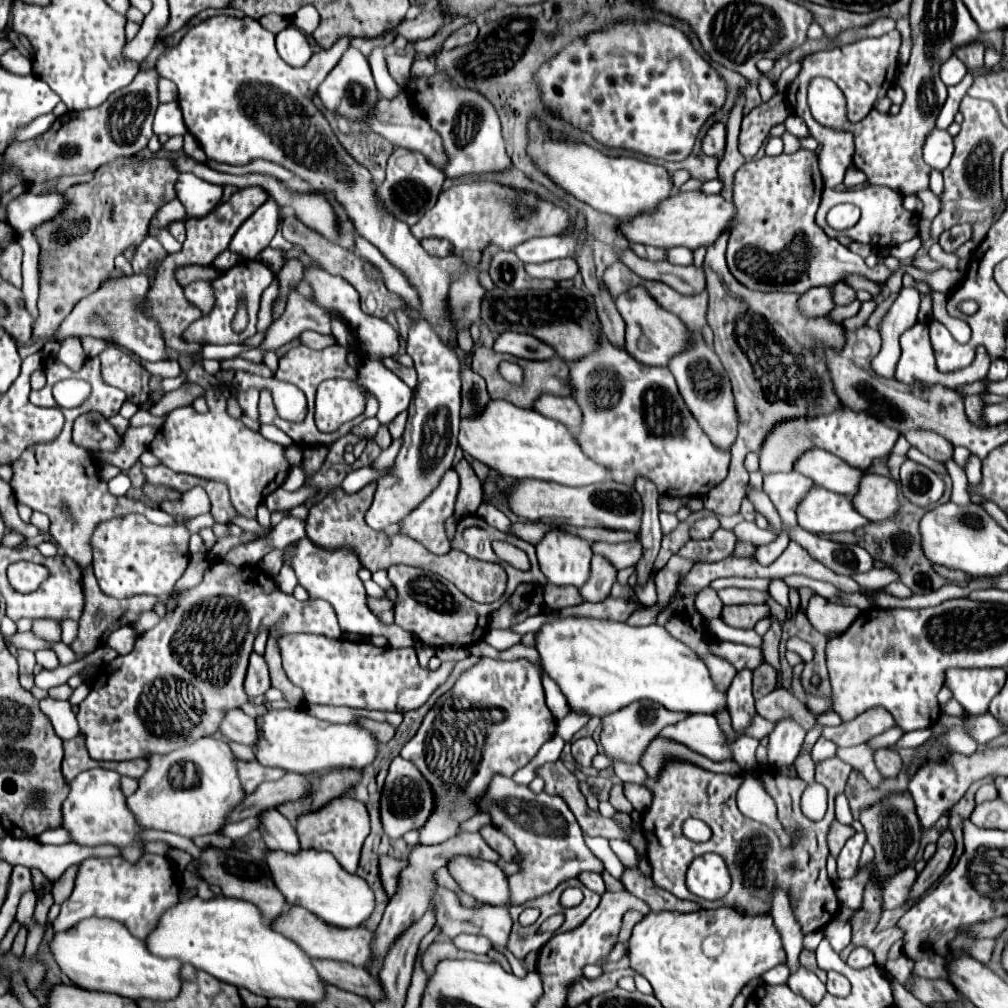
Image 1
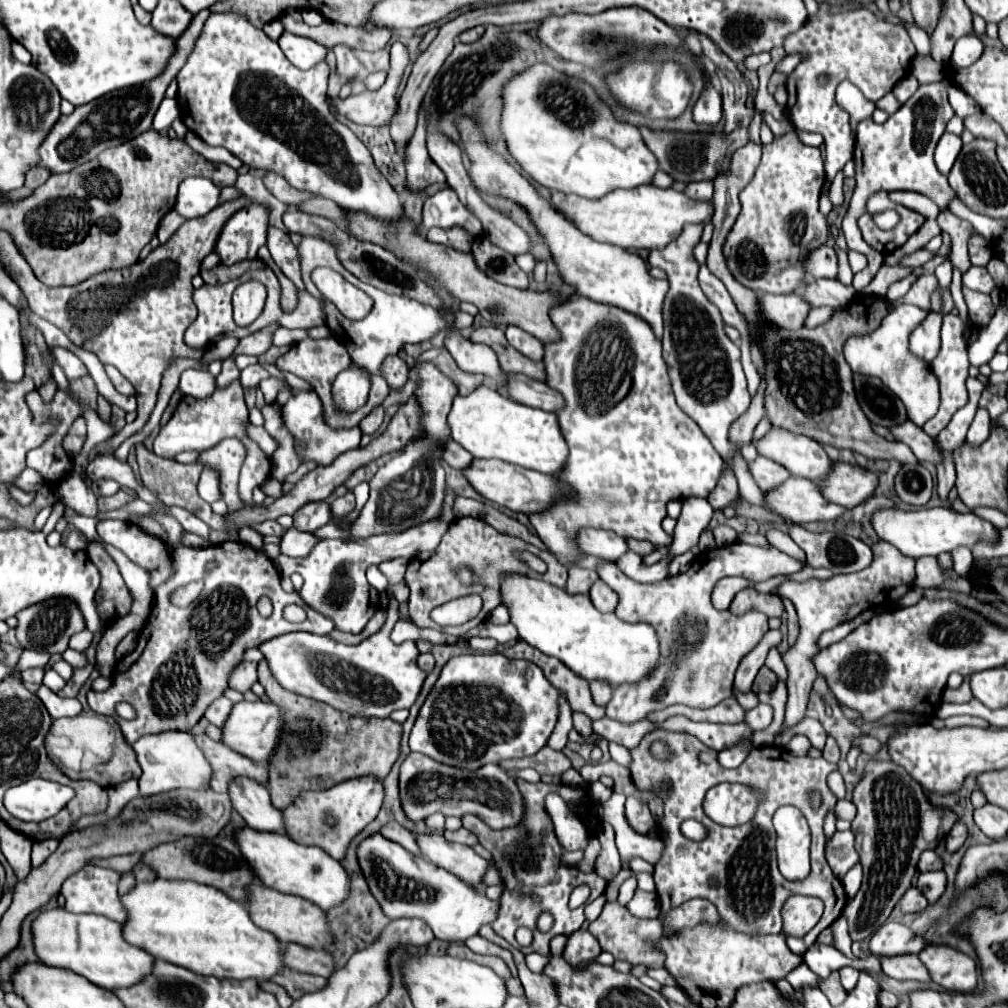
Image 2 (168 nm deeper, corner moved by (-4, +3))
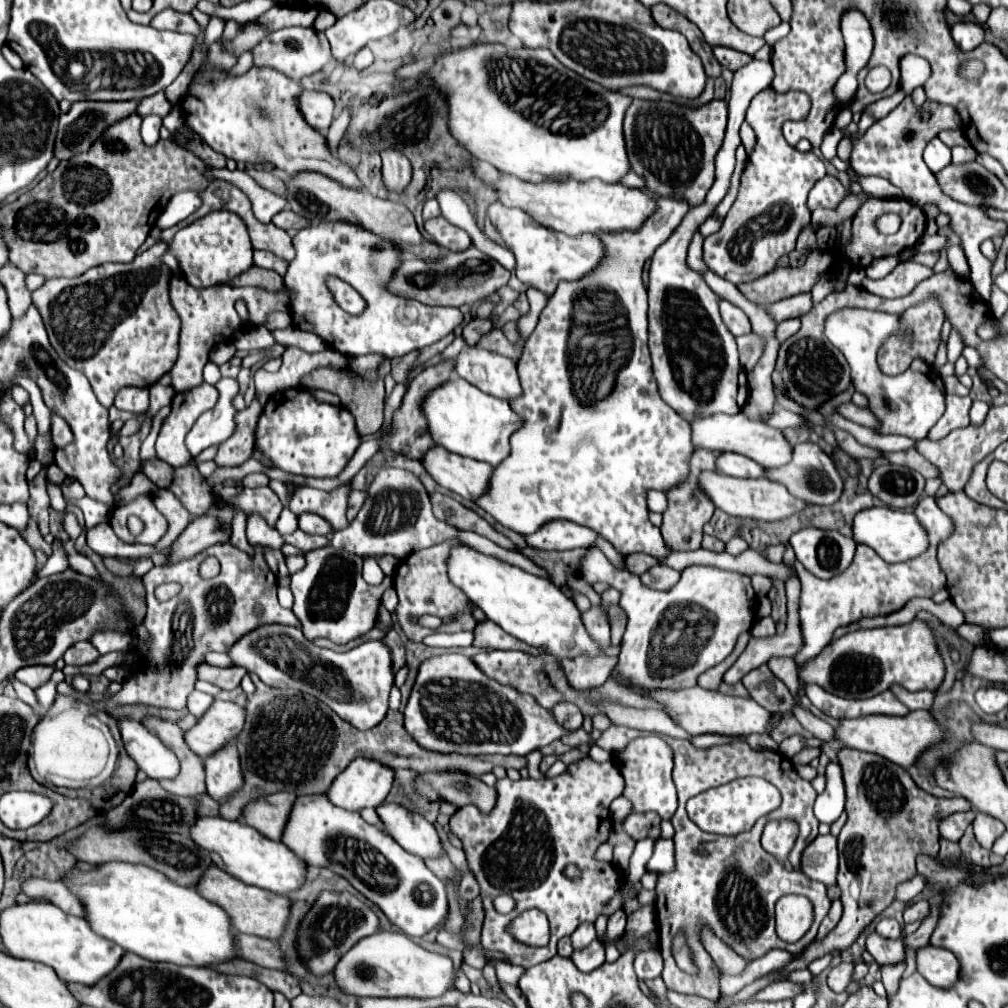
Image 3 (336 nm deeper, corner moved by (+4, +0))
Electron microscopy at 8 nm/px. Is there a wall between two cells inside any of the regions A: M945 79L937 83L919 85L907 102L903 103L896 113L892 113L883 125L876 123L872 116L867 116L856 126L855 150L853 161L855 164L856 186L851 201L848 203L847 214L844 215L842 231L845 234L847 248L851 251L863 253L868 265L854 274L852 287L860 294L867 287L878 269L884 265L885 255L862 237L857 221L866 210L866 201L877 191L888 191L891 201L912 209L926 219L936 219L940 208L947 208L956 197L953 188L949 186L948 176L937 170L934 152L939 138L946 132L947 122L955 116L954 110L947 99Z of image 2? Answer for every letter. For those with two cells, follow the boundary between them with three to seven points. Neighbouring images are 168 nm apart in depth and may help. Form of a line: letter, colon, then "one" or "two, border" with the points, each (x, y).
A: two, border (888, 192), (892, 190), (921, 192), (940, 207)

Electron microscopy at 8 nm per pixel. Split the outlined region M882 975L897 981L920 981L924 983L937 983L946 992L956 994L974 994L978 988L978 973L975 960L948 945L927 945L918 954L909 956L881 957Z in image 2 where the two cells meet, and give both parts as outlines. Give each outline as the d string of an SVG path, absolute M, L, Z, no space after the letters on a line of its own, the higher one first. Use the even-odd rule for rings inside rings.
M927 945L917 954L922 965L929 970L931 980L946 992L974 994L978 988L975 960L948 945Z
M917 954L909 956L881 957L882 975L897 981L920 981L931 983L931 974L925 968Z

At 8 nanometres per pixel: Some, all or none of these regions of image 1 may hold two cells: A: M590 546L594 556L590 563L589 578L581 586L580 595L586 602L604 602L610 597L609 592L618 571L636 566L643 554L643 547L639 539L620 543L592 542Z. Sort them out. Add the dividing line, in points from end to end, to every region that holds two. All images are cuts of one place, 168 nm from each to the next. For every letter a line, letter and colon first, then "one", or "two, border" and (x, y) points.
A: two, border (594, 554), (599, 553), (602, 555), (617, 571)

